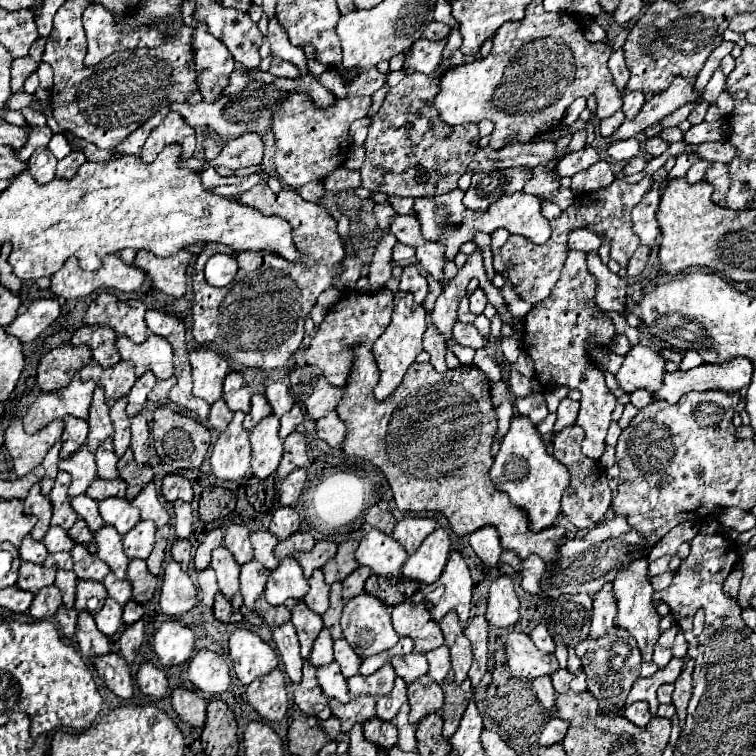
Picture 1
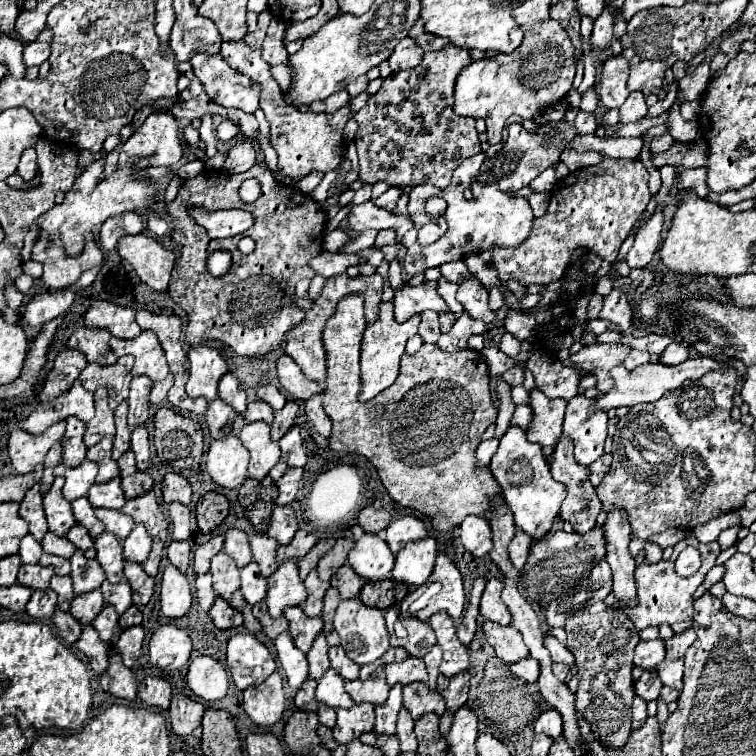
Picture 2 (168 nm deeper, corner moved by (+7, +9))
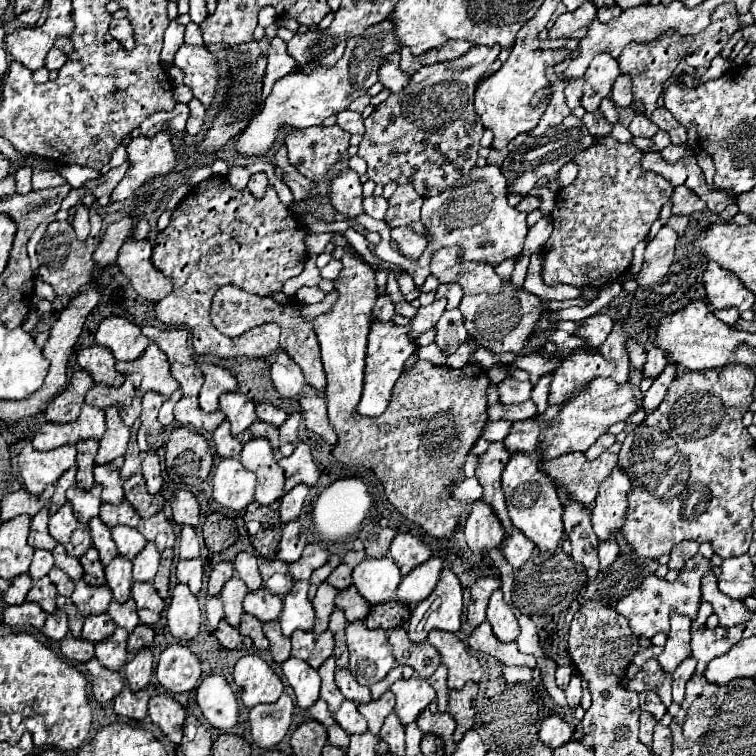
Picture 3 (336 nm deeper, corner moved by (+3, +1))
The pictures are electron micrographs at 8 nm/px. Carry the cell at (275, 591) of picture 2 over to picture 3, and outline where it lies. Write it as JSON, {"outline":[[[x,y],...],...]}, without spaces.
{"outline":[[[295,581],[291,595],[283,597],[283,611],[279,615],[279,623],[285,637],[291,637],[293,631],[311,631],[315,623],[313,605],[307,599],[309,581]]]}

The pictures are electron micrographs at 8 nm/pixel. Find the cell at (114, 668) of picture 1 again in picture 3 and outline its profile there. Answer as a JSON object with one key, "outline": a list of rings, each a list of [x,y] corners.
{"outline":[[[123,689],[119,699],[113,701],[113,709],[117,715],[135,719],[135,721],[143,721],[147,717],[147,703],[149,703],[149,693],[147,691],[127,691]]]}

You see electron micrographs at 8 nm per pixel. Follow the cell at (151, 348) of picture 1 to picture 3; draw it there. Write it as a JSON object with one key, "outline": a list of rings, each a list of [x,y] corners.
{"outline":[[[151,343],[147,347],[147,353],[143,353],[135,363],[117,363],[115,369],[119,373],[141,373],[143,391],[157,391],[165,397],[171,397],[179,387],[171,375],[167,357],[155,343]]]}

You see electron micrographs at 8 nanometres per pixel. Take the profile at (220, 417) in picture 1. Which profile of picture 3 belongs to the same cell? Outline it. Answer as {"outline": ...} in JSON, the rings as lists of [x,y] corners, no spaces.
{"outline":[[[227,421],[223,425],[219,425],[217,431],[213,433],[213,445],[215,445],[215,451],[219,457],[235,457],[237,459],[243,449],[243,443],[231,435]]]}

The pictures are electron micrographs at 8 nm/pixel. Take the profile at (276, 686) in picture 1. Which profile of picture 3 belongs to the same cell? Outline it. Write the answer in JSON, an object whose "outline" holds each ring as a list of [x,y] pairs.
{"outline":[[[287,693],[273,705],[253,707],[249,713],[251,737],[261,749],[273,749],[289,731],[293,715],[293,701]]]}

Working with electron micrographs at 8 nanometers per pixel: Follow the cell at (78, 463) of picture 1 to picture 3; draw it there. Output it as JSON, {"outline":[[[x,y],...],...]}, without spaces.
{"outline":[[[95,485],[91,491],[79,491],[79,489],[71,489],[67,491],[67,499],[73,505],[75,517],[81,523],[89,523],[91,517],[99,515],[99,507],[101,507],[101,485]]]}

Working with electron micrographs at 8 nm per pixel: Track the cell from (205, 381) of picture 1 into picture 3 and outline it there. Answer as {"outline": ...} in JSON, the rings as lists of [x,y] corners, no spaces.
{"outline":[[[201,365],[201,371],[205,373],[205,383],[201,387],[201,393],[199,393],[199,407],[207,413],[215,411],[217,409],[217,399],[221,393],[227,393],[227,391],[237,391],[237,381],[235,377],[219,367],[219,365]]]}

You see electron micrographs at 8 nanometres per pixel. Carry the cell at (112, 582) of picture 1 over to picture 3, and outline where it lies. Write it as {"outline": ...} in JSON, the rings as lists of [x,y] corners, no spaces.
{"outline":[[[129,599],[127,603],[111,603],[109,607],[109,617],[113,619],[113,623],[117,627],[123,627],[127,629],[129,633],[139,625],[139,615],[137,615],[137,607],[135,607],[135,601]]]}

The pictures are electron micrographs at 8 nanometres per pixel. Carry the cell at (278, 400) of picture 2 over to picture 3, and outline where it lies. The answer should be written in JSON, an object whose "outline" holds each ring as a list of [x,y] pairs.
{"outline":[[[259,403],[259,405],[257,405],[257,417],[259,417],[261,421],[265,421],[265,423],[271,423],[271,425],[275,425],[275,427],[281,427],[281,425],[285,423],[285,419],[287,419],[287,413],[275,409],[275,407],[269,405],[269,403]]]}

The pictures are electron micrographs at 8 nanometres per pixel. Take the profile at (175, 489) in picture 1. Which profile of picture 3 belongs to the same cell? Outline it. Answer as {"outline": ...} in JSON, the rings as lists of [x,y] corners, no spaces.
{"outline":[[[175,491],[171,497],[171,509],[173,509],[173,519],[179,525],[191,525],[197,527],[199,523],[199,503],[193,497],[191,491]]]}

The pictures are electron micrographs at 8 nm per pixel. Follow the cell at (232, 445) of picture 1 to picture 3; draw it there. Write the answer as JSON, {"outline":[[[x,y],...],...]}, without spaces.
{"outline":[[[221,459],[217,463],[217,469],[213,473],[213,499],[221,505],[221,507],[227,507],[227,509],[233,509],[237,513],[245,513],[247,505],[253,501],[253,495],[255,495],[255,473],[247,471],[241,461],[237,459]]]}

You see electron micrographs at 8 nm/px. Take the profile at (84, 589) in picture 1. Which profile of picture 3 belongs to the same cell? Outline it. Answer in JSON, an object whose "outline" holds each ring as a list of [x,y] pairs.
{"outline":[[[95,615],[95,617],[87,617],[85,625],[83,625],[83,639],[85,641],[105,641],[107,637],[111,637],[115,631],[115,625],[111,623],[111,619],[107,619],[107,615]]]}

